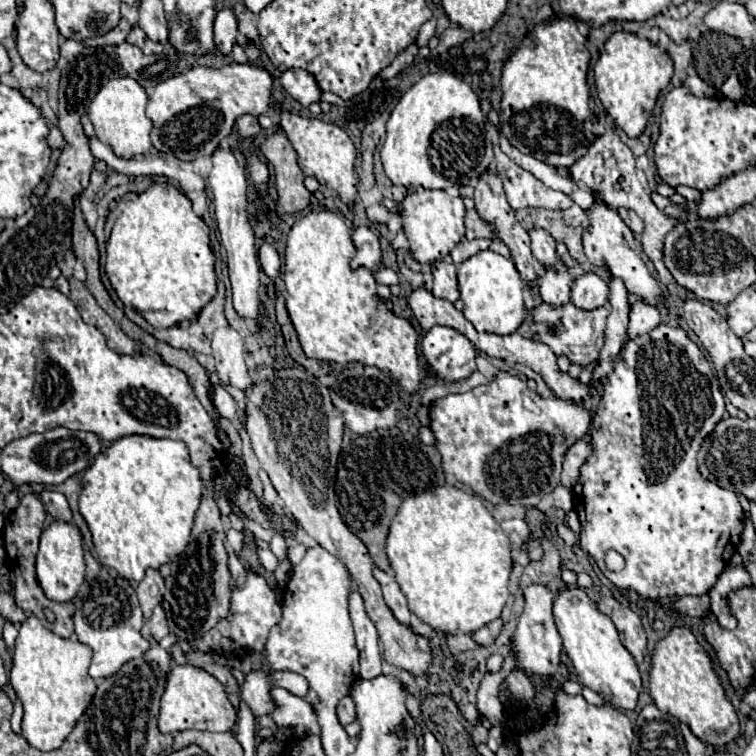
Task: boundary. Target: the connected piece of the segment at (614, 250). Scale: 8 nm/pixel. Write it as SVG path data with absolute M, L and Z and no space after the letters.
M597 197L593 201L593 205L585 211L585 215L589 219L589 227L583 229L583 247L585 247L585 255L589 257L589 261L595 265L605 263L609 267L611 275L621 277L625 287L629 287L629 291L635 293L637 297L641 297L643 301L647 301L651 305L661 303L661 299L663 299L661 285L657 283L653 265L649 263L649 259L645 259L641 245L635 241L635 235L631 233L627 223L621 219L617 209L613 209L611 205L607 205L605 201L601 201Z

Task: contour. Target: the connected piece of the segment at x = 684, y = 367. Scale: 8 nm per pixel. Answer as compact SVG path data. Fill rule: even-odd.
M659 323L653 331L629 339L623 347L621 359L615 363L613 373L609 375L609 379L605 381L603 387L603 397L601 403L593 415L591 421L591 445L593 445L593 453L589 455L589 459L583 463L581 467L581 475L577 481L577 487L573 489L575 495L575 511L579 515L579 521L583 525L583 533L581 533L581 547L595 559L595 563L599 565L599 569L603 571L603 575L615 583L621 589L633 589L637 591L643 599L655 599L655 597L683 597L683 595L703 595L707 593L713 583L717 581L717 577L723 573L723 569L727 567L731 555L737 551L739 545L739 535L743 531L743 509L739 503L737 493L731 493L729 489L719 487L717 483L709 483L707 479L701 477L699 467L697 467L697 453L701 449L703 439L715 429L715 425L723 419L725 415L725 401L723 395L719 391L719 383L717 377L711 371L711 365L705 357L705 353L699 349L697 343L691 341L691 337L687 335L687 331L683 331L681 327L675 325L667 325L667 323ZM609 549L615 549L617 553L621 553L625 557L625 567L621 573L611 573L605 567L605 553Z

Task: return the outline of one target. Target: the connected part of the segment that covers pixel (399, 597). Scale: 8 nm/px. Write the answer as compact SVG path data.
M377 567L373 569L373 575L375 575L375 579L381 583L385 603L387 603L387 607L393 611L395 619L397 619L401 625L411 627L411 623L409 623L409 621L411 621L411 611L409 611L409 607L407 607L407 599L405 599L405 595L401 593L397 581L395 581L391 575L387 575L387 573L383 573L381 569L377 569Z

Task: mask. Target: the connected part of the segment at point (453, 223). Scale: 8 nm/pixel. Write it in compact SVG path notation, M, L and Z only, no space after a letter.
M407 187L405 199L399 203L401 227L409 241L409 251L419 263L433 263L445 259L451 249L463 239L465 205L461 197L451 197L445 191L431 191L423 187Z

